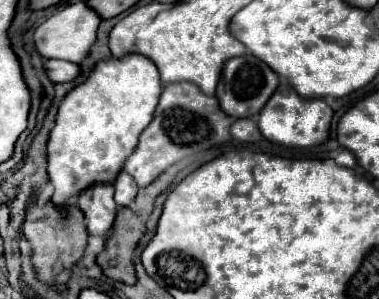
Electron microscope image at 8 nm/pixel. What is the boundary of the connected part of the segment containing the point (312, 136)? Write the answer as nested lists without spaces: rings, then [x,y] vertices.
[[[281,82],[277,92],[259,112],[257,122],[261,134],[273,144],[281,144],[289,148],[311,148],[327,142],[331,118],[333,118],[333,110],[325,104],[325,100],[305,100],[287,82]]]

